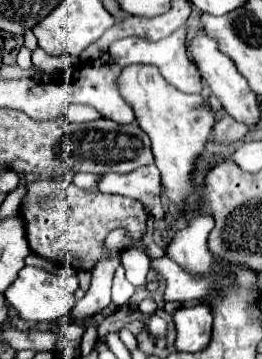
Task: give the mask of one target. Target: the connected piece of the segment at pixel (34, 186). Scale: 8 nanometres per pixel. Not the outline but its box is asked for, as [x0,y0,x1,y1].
[20,181,148,269]

